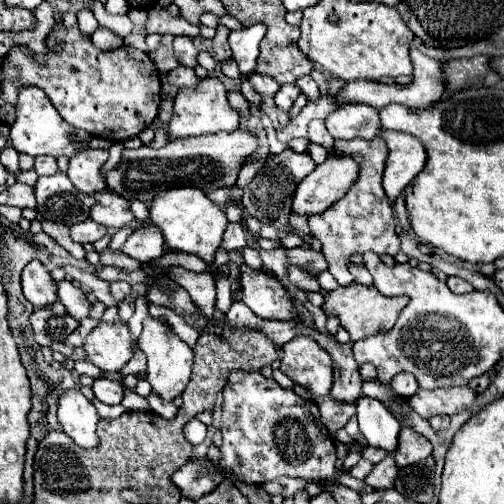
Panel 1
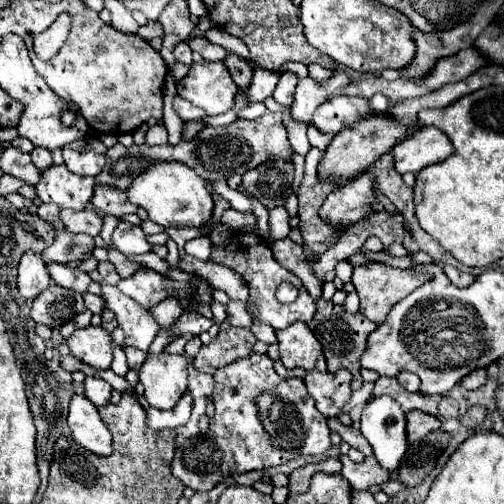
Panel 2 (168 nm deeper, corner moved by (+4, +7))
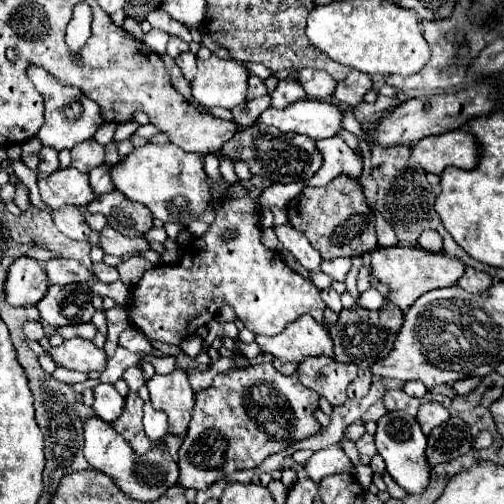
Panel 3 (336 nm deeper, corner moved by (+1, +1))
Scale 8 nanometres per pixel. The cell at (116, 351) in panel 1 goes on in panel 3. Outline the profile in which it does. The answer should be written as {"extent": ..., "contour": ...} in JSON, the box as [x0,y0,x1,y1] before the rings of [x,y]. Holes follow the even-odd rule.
{"extent":[50,339,108,371],"contour":[[[70,339],[64,341],[58,347],[50,349],[50,357],[54,359],[56,365],[72,369],[72,371],[104,371],[108,357],[102,349],[94,347],[92,341],[88,339]]]}

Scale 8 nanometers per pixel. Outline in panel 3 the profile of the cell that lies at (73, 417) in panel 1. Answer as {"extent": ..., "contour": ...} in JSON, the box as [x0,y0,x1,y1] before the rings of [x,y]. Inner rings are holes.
{"extent":[84,417,178,501],"contour":[[[92,417],[84,425],[84,455],[92,469],[102,471],[104,475],[112,477],[120,491],[124,491],[128,497],[138,501],[156,501],[160,495],[164,495],[170,487],[178,483],[178,463],[172,459],[168,447],[164,443],[154,445],[154,449],[148,449],[146,455],[138,455],[132,451],[130,443],[118,435],[112,425],[104,423],[100,417]]]}

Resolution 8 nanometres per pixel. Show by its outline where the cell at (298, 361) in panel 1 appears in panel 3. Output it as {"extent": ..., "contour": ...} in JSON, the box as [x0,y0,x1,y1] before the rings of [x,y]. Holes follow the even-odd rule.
{"extent":[256,315,332,363],"contour":[[[302,315],[294,323],[274,337],[256,337],[256,343],[262,351],[272,353],[280,361],[300,363],[306,357],[326,355],[332,357],[332,339],[328,335],[328,327],[316,323],[310,315]]]}

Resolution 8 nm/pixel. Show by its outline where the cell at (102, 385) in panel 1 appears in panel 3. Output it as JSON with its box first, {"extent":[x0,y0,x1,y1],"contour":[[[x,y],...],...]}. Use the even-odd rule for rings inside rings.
{"extent":[94,383,124,423],"contour":[[[98,383],[94,387],[94,413],[106,421],[106,423],[112,423],[114,419],[120,417],[122,413],[122,407],[124,407],[124,397],[114,389],[114,385],[110,383]]]}

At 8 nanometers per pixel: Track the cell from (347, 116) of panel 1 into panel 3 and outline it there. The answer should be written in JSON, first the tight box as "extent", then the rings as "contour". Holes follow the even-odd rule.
{"extent":[260,99,342,139],"contour":[[[298,99],[284,109],[266,109],[260,115],[260,123],[272,125],[284,133],[304,133],[312,139],[334,137],[342,127],[342,111],[328,101]]]}

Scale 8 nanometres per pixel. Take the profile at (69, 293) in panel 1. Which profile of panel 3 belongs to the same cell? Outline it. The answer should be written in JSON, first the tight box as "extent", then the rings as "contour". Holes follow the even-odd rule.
{"extent":[46,259,92,285],"contour":[[[50,259],[46,263],[46,275],[48,275],[48,283],[52,285],[84,283],[92,277],[90,271],[74,259]]]}

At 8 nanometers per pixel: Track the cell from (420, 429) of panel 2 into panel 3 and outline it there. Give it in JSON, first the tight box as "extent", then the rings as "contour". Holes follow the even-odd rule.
{"extent":[418,401,450,435],"contour":[[[428,401],[418,409],[418,423],[420,423],[424,435],[428,435],[434,427],[442,425],[448,417],[450,417],[448,409],[438,401]]]}

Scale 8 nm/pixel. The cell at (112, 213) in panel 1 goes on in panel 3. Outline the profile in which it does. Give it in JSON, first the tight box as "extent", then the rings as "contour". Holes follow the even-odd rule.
{"extent":[86,191,154,237],"contour":[[[120,191],[98,195],[88,203],[86,211],[102,213],[108,219],[108,225],[126,237],[144,237],[154,227],[152,213],[144,205],[126,199]]]}

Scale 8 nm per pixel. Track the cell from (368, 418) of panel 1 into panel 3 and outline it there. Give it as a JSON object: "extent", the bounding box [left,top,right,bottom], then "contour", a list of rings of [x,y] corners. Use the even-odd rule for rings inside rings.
{"extent":[376,411,432,495],"contour":[[[388,411],[378,421],[378,431],[376,431],[378,453],[386,461],[386,471],[392,475],[392,479],[410,495],[420,495],[430,483],[432,467],[428,467],[426,461],[426,441],[428,439],[424,437],[416,417],[404,411]]]}

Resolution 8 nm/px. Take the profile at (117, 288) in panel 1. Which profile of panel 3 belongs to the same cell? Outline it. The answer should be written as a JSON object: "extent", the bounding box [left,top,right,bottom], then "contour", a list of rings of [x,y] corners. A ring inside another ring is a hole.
{"extent":[92,261,118,283],"contour":[[[102,261],[102,263],[92,263],[92,273],[94,273],[96,279],[100,279],[100,281],[104,281],[104,283],[114,283],[114,281],[118,281],[118,271],[116,271],[116,267],[106,265],[104,261]]]}

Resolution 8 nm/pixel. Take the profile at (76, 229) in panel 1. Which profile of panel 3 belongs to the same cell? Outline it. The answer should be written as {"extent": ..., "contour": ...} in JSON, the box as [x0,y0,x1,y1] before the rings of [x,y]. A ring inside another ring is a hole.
{"extent":[52,207,90,241],"contour":[[[58,207],[52,209],[52,219],[56,223],[56,227],[70,239],[76,241],[86,241],[90,227],[82,215],[82,211],[78,207]]]}

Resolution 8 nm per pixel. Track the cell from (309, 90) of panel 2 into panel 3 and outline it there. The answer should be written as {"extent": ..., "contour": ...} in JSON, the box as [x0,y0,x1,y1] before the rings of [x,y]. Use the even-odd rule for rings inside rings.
{"extent":[336,71,372,107],"contour":[[[352,71],[350,77],[346,77],[344,81],[338,83],[336,99],[354,107],[364,101],[364,95],[366,95],[366,91],[370,91],[370,87],[372,87],[370,75],[364,75],[362,71]]]}

